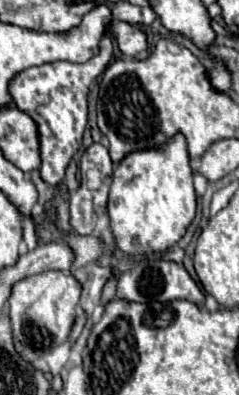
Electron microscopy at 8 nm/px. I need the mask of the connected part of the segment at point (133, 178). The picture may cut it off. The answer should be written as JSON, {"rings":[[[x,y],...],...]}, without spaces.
{"rings":[[[176,134],[168,144],[156,150],[128,154],[114,170],[108,216],[116,246],[128,256],[164,252],[178,244],[196,214],[196,194],[192,186],[190,158],[186,140]]]}

